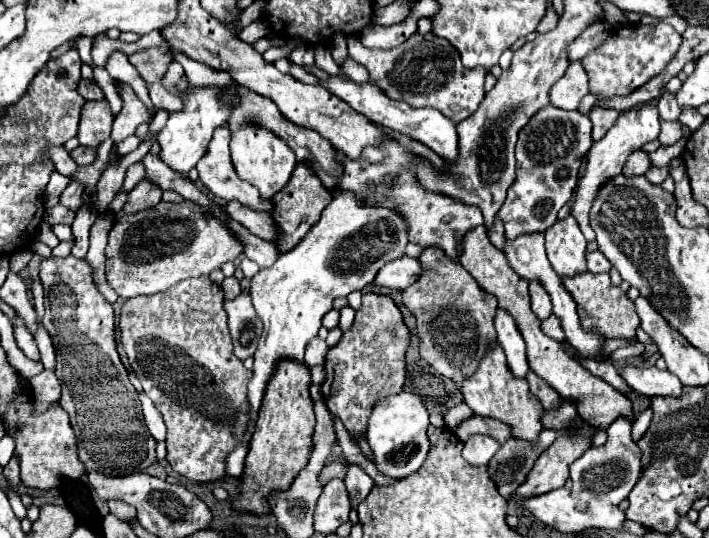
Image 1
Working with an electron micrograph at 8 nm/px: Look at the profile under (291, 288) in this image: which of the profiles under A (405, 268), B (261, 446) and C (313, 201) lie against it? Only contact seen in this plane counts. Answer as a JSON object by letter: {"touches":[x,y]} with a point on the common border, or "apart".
{"A":{"touches":[383,266]},"B":{"touches":[264,391]},"C":{"touches":[311,227]}}

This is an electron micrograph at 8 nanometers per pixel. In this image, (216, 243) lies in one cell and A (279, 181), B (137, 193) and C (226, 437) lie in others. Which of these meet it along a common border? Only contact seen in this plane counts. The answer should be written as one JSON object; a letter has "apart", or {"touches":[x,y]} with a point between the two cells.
{"A":"apart","B":{"touches":[143,209]},"C":{"touches":[167,289]}}

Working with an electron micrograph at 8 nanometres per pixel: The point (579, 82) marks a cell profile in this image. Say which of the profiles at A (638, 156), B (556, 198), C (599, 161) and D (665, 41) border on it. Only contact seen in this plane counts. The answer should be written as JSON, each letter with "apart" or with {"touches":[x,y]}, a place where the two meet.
{"A":"apart","B":{"touches":[562,108]},"C":"apart","D":{"touches":[586,75]}}

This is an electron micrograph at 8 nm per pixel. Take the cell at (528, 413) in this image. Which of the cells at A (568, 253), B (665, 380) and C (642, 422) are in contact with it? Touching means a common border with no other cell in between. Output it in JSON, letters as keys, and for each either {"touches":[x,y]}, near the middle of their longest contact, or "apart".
{"A":"apart","B":"apart","C":"apart"}

